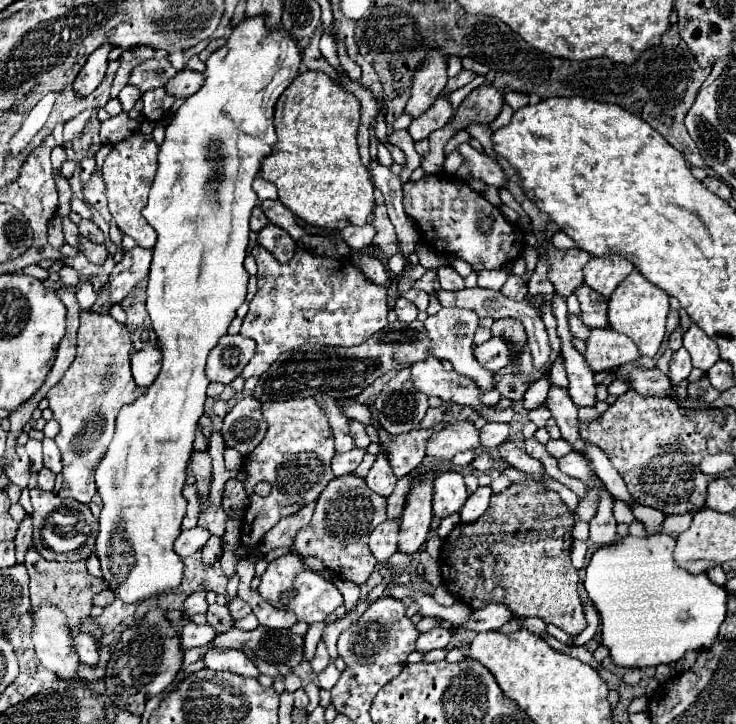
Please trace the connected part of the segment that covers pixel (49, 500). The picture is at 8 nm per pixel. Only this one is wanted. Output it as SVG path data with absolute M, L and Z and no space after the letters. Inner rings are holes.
M31 489L31 503L33 503L33 545L35 549L47 559L55 559L55 561L69 561L69 559L83 559L87 555L87 551L91 551L89 547L81 547L85 549L85 553L79 553L79 551L73 551L77 555L53 555L53 551L49 551L49 547L45 547L45 543L41 543L41 527L45 527L45 519L49 519L49 515L53 511L57 511L57 507L61 507L61 499L53 493L47 493L43 489Z

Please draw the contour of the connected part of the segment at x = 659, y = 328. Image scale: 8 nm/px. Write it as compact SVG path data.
M637 269L613 291L609 297L609 327L617 333L623 333L631 337L641 355L655 357L655 353L661 347L661 341L665 337L665 317L669 313L669 295L663 289L657 289L653 283L649 283Z

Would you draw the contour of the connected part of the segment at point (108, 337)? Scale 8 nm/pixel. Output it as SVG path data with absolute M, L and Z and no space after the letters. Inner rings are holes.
M83 311L81 313L81 327L77 333L77 357L71 363L71 367L67 369L67 373L63 375L63 379L47 393L49 399L49 409L53 411L55 421L61 425L59 435L55 437L55 443L63 455L63 487L59 491L59 497L69 497L81 503L89 503L93 499L93 495L97 495L97 485L95 485L95 469L97 463L101 463L111 439L113 439L113 431L115 431L115 419L117 413L123 405L133 403L133 399L137 399L143 391L137 389L137 385L133 383L131 373L131 353L133 353L133 343L129 337L129 331L125 325L117 323L113 317L97 317L91 311Z

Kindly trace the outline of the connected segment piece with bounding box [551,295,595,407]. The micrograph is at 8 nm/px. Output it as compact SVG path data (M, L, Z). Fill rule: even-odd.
M553 295L551 301L555 319L557 319L557 335L561 339L561 355L565 363L565 371L569 377L569 393L577 407L591 407L595 403L595 381L593 371L587 367L585 357L573 345L573 333L567 323L567 305L565 299Z

